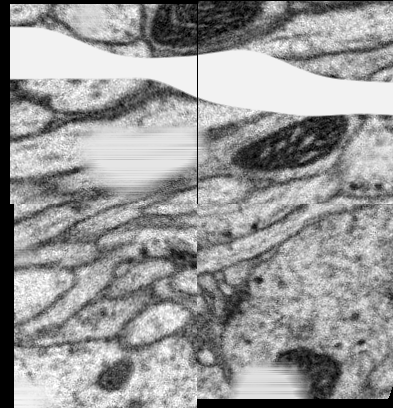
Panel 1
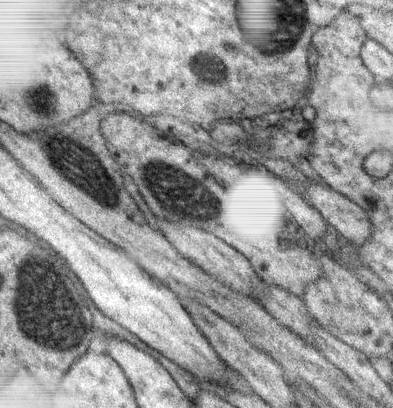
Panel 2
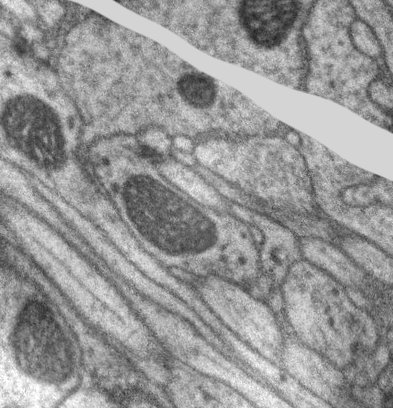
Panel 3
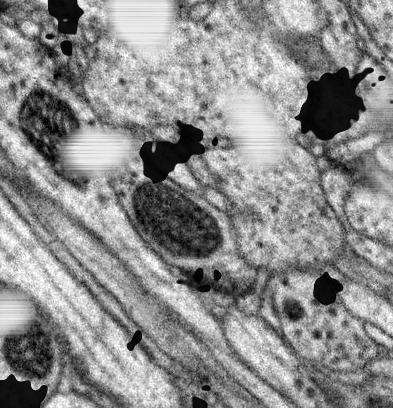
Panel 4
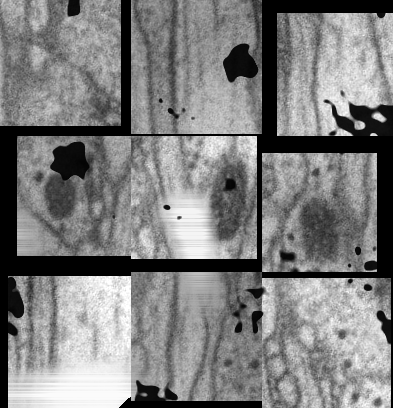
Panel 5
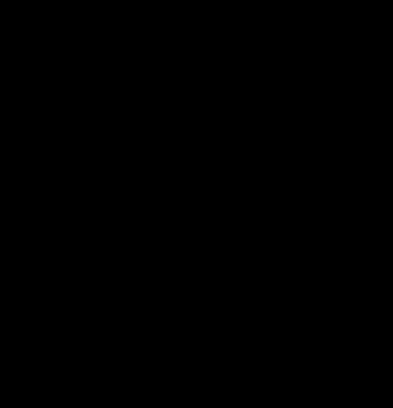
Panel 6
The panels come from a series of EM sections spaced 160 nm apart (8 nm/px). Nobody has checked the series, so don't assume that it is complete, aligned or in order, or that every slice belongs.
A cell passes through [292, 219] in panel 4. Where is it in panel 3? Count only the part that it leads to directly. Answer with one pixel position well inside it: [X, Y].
[269, 169]

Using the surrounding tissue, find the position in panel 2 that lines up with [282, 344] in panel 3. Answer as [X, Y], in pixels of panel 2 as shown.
[294, 320]

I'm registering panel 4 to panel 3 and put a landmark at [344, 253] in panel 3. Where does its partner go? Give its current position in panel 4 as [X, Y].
[346, 274]

